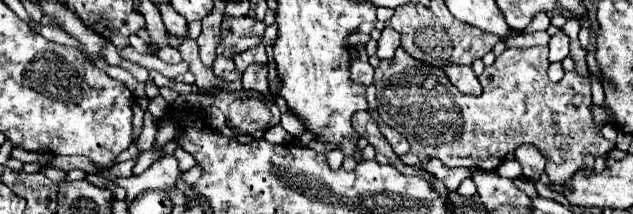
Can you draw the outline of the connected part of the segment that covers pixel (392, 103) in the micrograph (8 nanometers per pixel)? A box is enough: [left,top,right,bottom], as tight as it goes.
[374,46,612,184]

